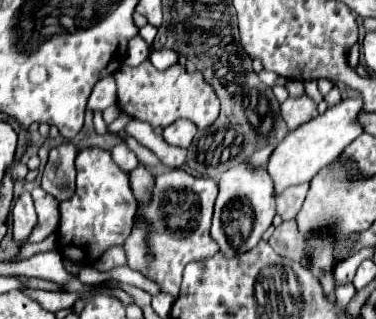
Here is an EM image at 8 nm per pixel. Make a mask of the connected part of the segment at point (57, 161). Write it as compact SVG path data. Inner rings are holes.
M63 142L49 152L49 162L43 172L43 190L59 202L71 198L75 192L75 156L77 148L71 142Z

